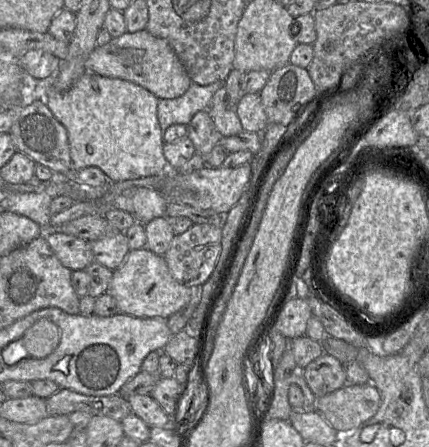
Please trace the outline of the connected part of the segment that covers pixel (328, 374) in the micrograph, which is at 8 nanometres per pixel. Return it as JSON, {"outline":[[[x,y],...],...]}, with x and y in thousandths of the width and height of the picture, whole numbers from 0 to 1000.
{"outline":[[[758,787],[706,826],[706,841],[739,890],[809,859],[802,817]]]}

